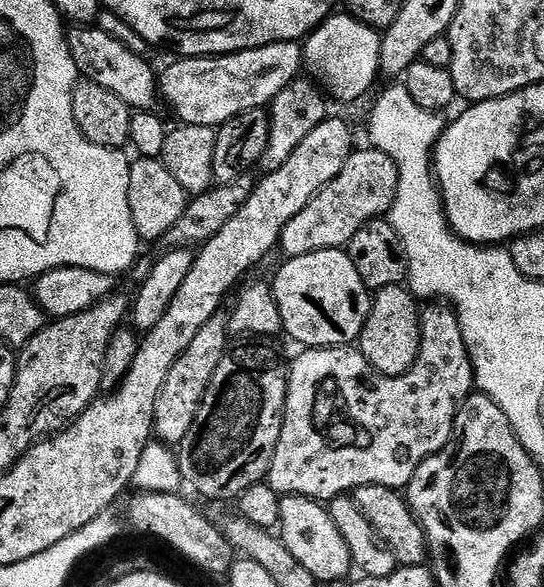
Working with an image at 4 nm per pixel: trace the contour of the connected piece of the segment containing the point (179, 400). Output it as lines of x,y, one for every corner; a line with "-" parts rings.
224,316
212,317
191,339
191,344
171,367
163,387
159,391
159,399
155,399
153,408
153,431
158,442
170,447
180,446
181,440
191,431
191,423
195,423
195,415
201,406
203,395
215,375
215,367
219,367
219,359
223,359
227,348
227,321

